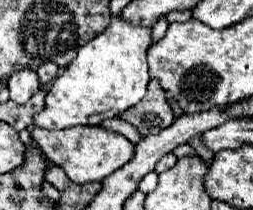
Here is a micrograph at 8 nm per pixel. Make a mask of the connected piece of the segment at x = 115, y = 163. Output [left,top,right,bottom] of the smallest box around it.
[33,127,135,183]

